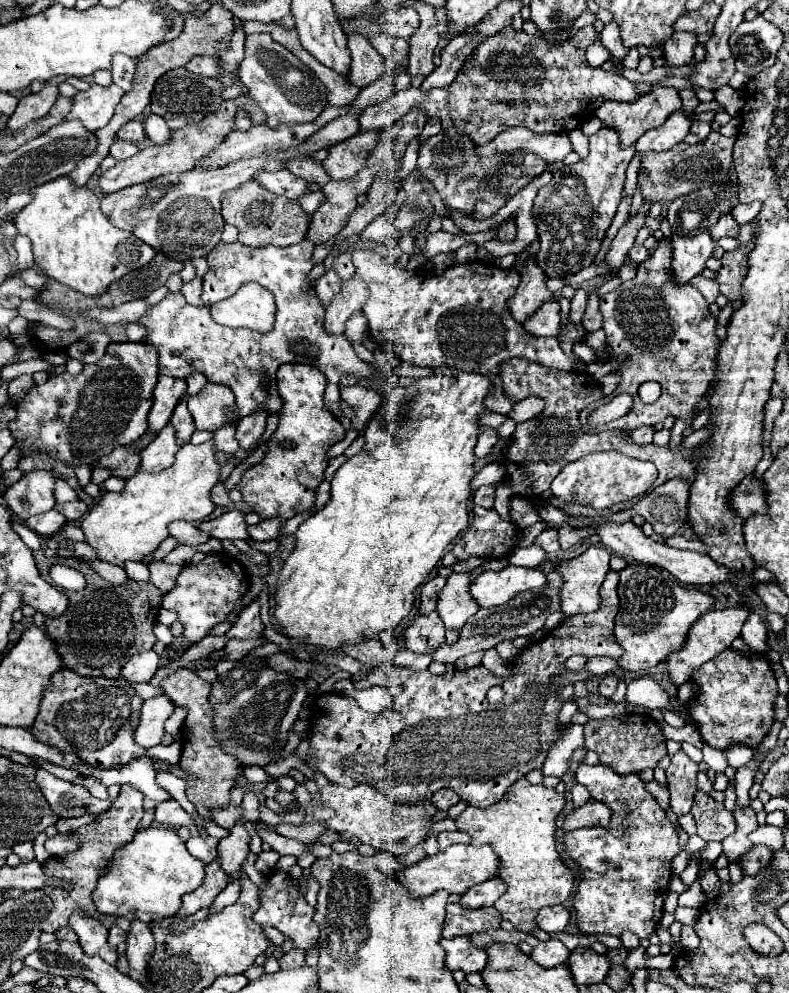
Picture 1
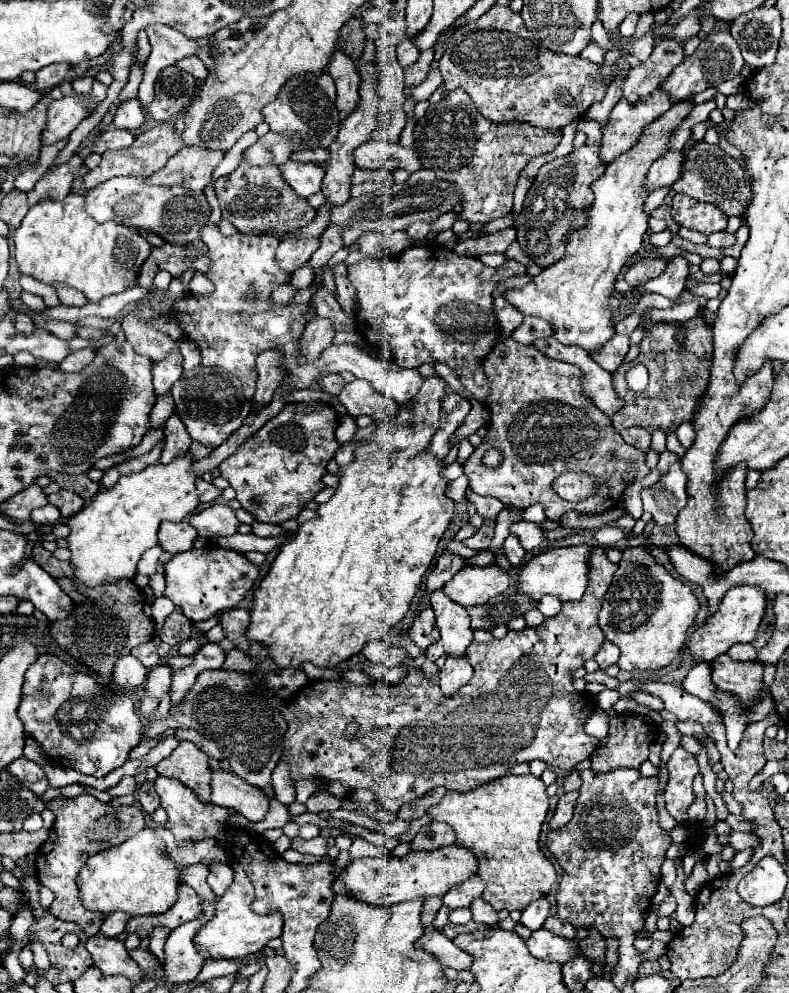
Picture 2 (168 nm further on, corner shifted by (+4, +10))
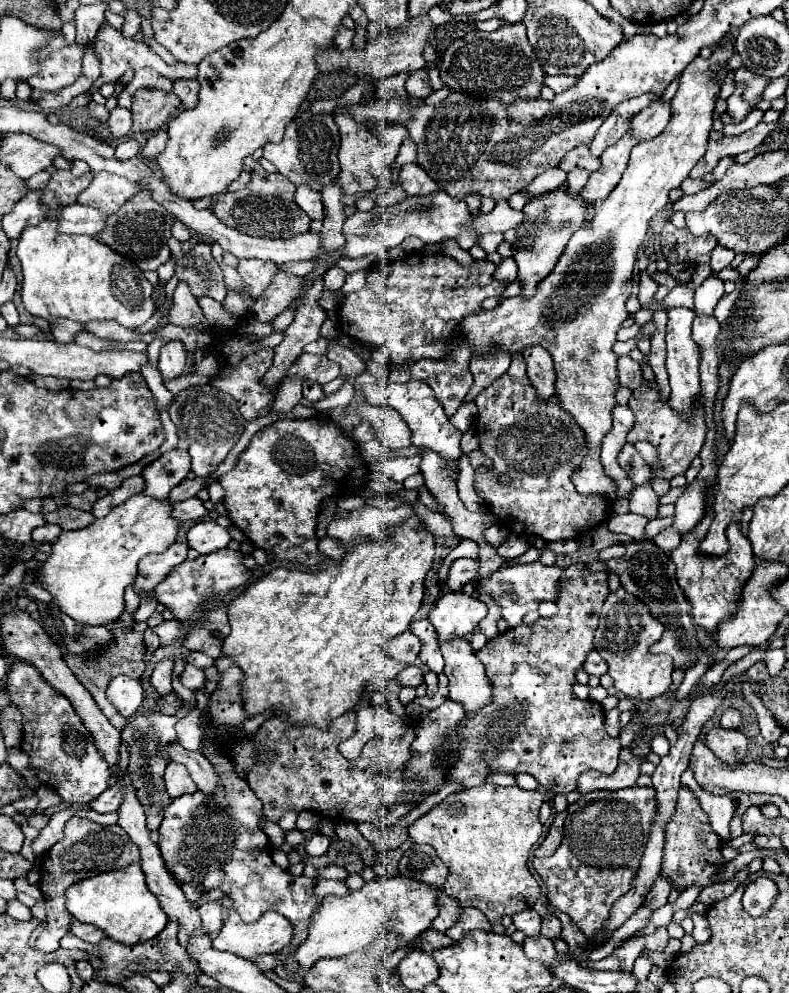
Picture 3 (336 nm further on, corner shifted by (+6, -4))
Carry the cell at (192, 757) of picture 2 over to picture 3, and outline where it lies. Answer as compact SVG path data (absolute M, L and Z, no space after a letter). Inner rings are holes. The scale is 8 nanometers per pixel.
M169 762L165 768L165 786L171 798L179 798L183 794L197 792L197 786L193 784L187 768L177 762Z

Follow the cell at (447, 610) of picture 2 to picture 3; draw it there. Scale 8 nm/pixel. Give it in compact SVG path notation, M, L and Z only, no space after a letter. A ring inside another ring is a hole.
M463 638L441 644L445 658L445 676L449 678L449 698L459 702L465 712L479 712L493 698L491 682L483 664L471 652L471 644Z

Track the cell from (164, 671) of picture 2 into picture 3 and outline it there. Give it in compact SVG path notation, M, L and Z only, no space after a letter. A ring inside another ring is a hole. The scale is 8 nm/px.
M173 656L163 658L163 660L155 666L155 670L153 670L153 674L151 674L151 684L157 688L157 692L159 692L161 696L165 696L165 694L171 690L171 678L173 678L175 660L177 660L177 658L173 658Z

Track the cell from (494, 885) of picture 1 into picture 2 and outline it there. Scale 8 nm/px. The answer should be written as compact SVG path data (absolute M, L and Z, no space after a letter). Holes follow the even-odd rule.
M479 874L471 876L467 882L451 888L445 896L443 896L443 904L451 910L461 908L461 906L469 906L473 900L481 898L481 894L485 892L487 884L483 878L479 878Z

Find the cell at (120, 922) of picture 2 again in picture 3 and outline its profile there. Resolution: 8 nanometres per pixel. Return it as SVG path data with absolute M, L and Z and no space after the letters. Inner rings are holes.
M73 920L73 922L71 922L69 932L71 932L71 934L75 934L77 938L85 940L85 942L91 942L91 944L97 944L99 940L103 940L103 938L105 938L105 934L103 934L101 930L93 928L93 926L89 926L89 924L77 922L77 920Z

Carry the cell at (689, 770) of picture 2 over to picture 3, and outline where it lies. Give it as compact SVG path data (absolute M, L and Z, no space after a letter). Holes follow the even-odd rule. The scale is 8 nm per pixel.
M681 786L675 816L667 826L667 846L661 870L663 878L667 878L675 890L685 890L689 886L699 886L699 888L711 886L713 882L717 882L717 876L727 864L727 860L721 854L721 848L723 848L721 836L713 832L709 816L703 812L699 800L689 788Z

